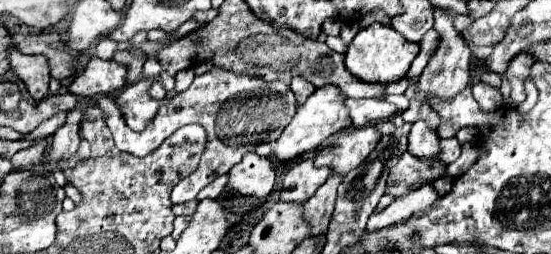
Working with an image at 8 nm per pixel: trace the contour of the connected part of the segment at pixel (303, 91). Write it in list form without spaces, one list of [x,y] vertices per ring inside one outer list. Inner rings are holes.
[[[296,77],[296,79],[292,79],[290,89],[292,89],[292,93],[296,95],[296,103],[302,105],[302,103],[306,101],[306,97],[310,97],[310,93],[314,91],[314,85],[310,85],[310,83],[302,81],[300,77]]]

